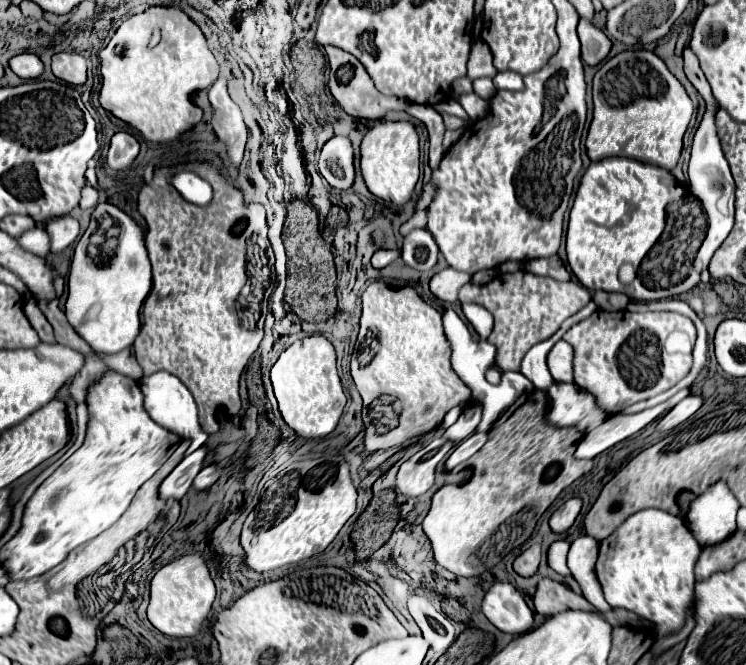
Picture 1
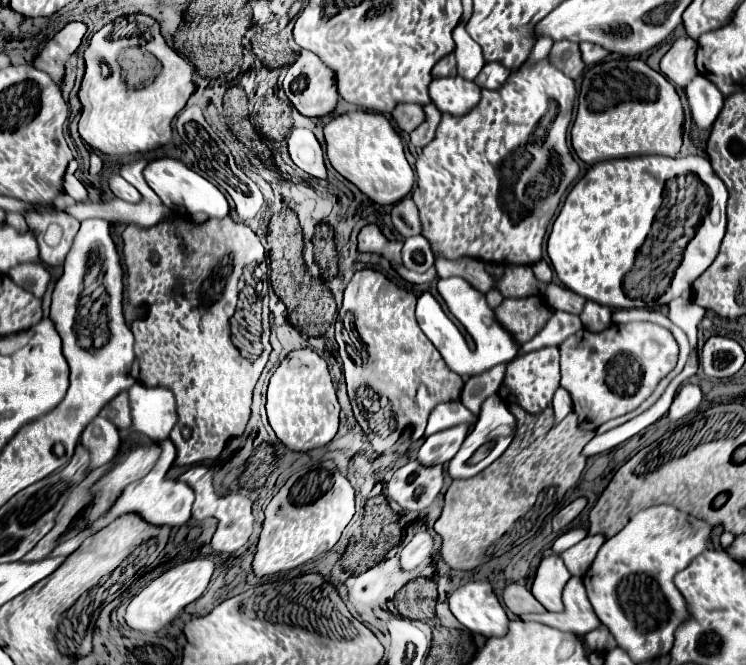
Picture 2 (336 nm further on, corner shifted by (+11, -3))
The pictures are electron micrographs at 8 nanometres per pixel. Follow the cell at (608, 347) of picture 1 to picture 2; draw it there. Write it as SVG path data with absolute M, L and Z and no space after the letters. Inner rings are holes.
M646 321L610 325L606 331L600 331L600 333L582 329L580 333L560 343L558 349L560 349L560 375L562 375L560 387L570 391L574 413L578 415L578 423L582 429L588 429L588 431L596 431L608 419L634 411L644 399L652 395L658 381L666 377L676 367L676 361L678 361L678 343L672 337L672 333L660 325L646 323Z

